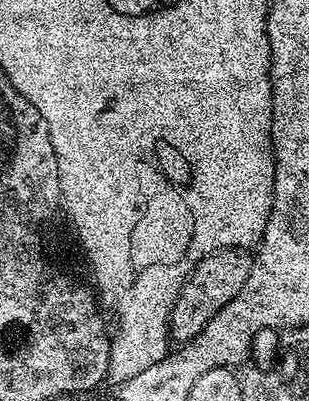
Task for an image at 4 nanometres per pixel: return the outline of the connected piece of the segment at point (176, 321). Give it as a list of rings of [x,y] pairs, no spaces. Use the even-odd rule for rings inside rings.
[[[218,249],[212,254],[206,256],[201,263],[194,268],[190,276],[182,284],[180,295],[170,312],[168,330],[175,337],[175,342],[191,341],[204,327],[208,327],[208,319],[220,311],[244,287],[244,279],[248,279],[250,262],[252,260],[249,252],[240,249]]]

